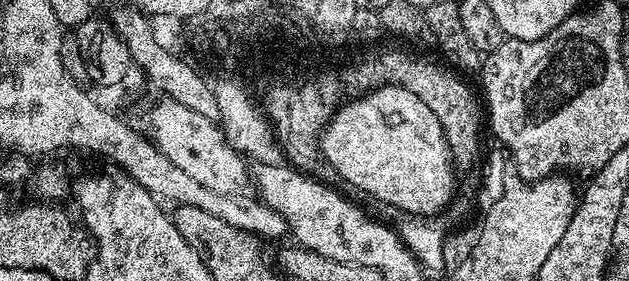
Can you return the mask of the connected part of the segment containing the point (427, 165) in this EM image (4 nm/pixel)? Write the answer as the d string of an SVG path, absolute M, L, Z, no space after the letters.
M378 87L374 91L367 92L361 98L352 99L349 103L343 103L338 112L330 118L326 130L322 133L320 155L321 158L332 165L332 169L336 169L336 173L340 178L348 181L356 189L363 191L369 198L388 201L388 205L396 205L396 209L404 209L408 213L429 215L431 217L437 216L442 213L442 210L445 212L451 206L451 200L455 195L456 172L454 164L450 162L450 150L446 144L444 129L440 129L440 123L431 109L428 109L428 105L424 105L424 101L420 101L420 97L416 97L416 93L408 93L408 89L403 87Z

